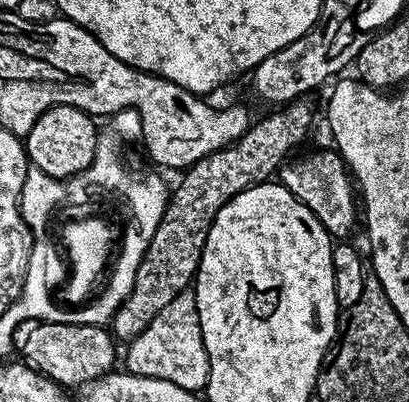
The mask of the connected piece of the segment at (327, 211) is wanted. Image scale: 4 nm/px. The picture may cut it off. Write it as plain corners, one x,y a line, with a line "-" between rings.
329,149
287,161
281,167
280,182
288,188
288,192
292,192
292,196
296,196
296,200
300,200
300,204
304,204
314,213
320,224
324,224
331,239
346,240
354,230
354,221
357,218
359,221
360,206
356,201
356,186
346,162
337,149

